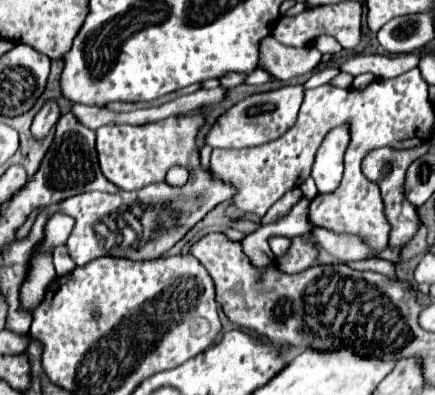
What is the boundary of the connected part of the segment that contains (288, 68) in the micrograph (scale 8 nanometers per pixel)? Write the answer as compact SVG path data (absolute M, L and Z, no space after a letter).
M265 37L265 41L259 45L259 63L281 81L313 71L319 61L321 53L315 47L293 49L281 45L273 37Z

